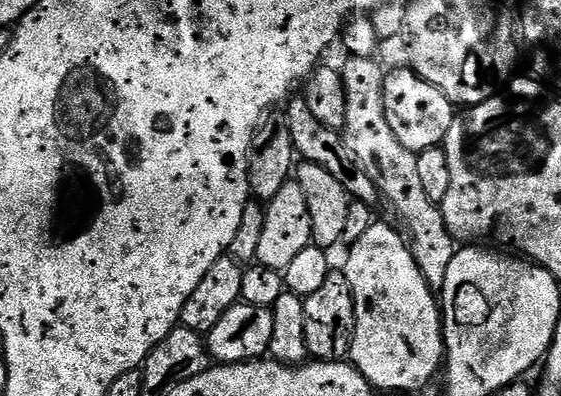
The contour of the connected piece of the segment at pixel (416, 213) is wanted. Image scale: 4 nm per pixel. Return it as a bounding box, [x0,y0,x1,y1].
[341,56,457,292]

